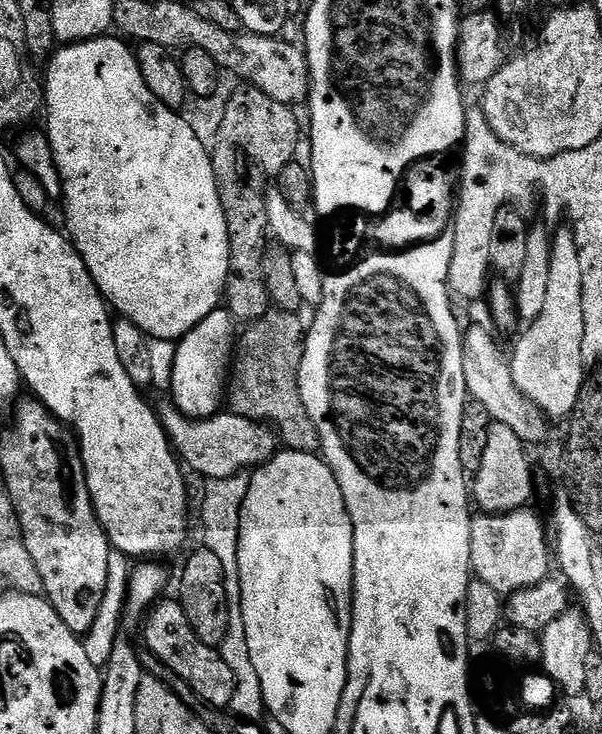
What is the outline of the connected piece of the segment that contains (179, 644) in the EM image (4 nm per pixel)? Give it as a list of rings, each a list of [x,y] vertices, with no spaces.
[[[161,599],[147,613],[146,619],[143,647],[153,652],[173,677],[176,675],[182,683],[189,684],[197,701],[209,704],[211,708],[227,709],[234,698],[234,676],[230,674],[230,666],[226,666],[213,645],[202,642],[198,634],[194,634],[179,599]]]

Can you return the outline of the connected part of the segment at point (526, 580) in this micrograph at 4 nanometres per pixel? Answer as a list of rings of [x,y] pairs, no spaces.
[[[517,510],[503,514],[480,514],[470,526],[470,558],[475,579],[486,582],[501,594],[521,592],[524,588],[534,588],[538,582],[549,579],[550,544],[544,541],[544,528],[540,520],[529,510]]]

